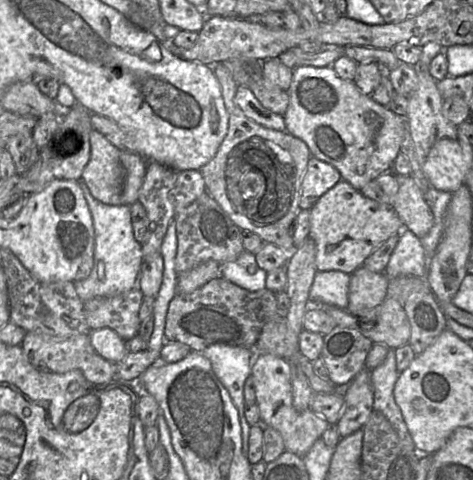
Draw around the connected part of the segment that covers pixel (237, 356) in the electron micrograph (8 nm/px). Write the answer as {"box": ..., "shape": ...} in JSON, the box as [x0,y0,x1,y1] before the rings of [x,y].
{"box":[201,344,254,456],"shape":[[[213,344],[201,352],[210,361],[215,376],[226,388],[237,408],[242,432],[242,453],[245,456],[248,453],[251,426],[244,415],[243,387],[245,380],[251,373],[254,360],[253,350],[244,347]]]}

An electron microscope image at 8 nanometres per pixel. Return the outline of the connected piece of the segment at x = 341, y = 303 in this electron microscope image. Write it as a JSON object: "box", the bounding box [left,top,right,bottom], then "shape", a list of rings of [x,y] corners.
{"box":[309,270,350,308],"shape":[[[316,270],[315,277],[309,291],[311,304],[329,304],[340,308],[348,305],[350,274],[340,271]]]}

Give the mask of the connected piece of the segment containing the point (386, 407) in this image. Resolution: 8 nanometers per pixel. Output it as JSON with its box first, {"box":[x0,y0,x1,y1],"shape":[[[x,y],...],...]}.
{"box":[371,349,415,451],"shape":[[[390,349],[383,363],[371,370],[374,393],[373,410],[381,412],[396,430],[406,448],[414,451],[415,445],[394,399],[393,391],[398,376],[395,351]]]}

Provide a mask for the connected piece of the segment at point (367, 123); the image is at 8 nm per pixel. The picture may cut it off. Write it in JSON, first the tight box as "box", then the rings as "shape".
{"box":[283,66,406,190],"shape":[[[298,66],[293,69],[291,85],[287,90],[289,105],[283,115],[286,131],[304,141],[311,156],[336,168],[341,179],[361,190],[379,175],[390,172],[405,136],[406,117],[375,102],[370,95],[359,91],[354,81],[341,79],[331,66]]]}

